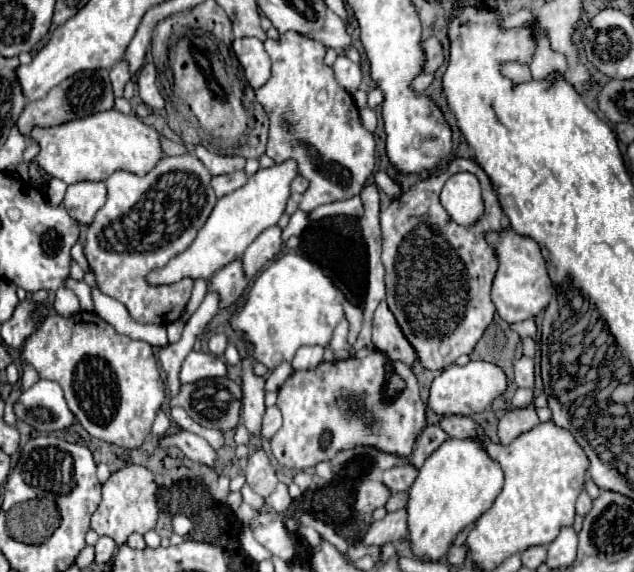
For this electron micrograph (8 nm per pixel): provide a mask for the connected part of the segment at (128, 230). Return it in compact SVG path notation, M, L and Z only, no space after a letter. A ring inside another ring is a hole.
M186 154L162 158L146 176L120 170L104 182L108 190L106 204L88 226L84 254L98 288L106 296L120 300L140 324L168 326L182 316L190 300L192 278L184 278L170 286L152 286L146 282L146 274L166 266L192 244L216 204L210 178L206 166L202 166L194 154Z

